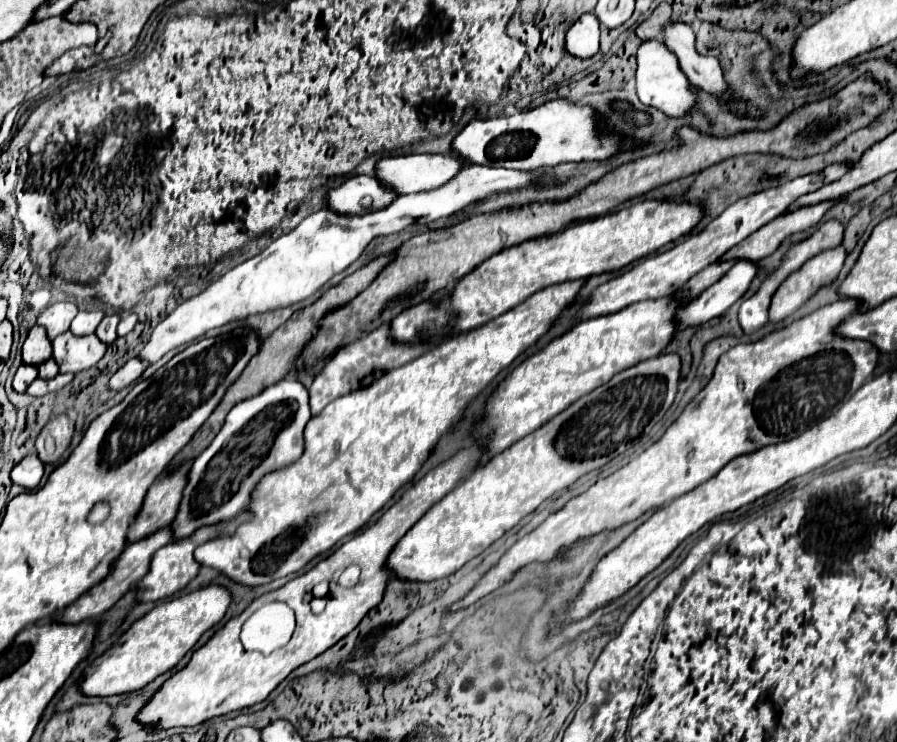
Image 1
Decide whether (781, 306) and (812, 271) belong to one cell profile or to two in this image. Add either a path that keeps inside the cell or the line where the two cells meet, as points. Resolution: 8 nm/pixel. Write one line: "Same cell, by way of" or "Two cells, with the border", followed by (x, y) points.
Same cell, by way of (802, 287)

